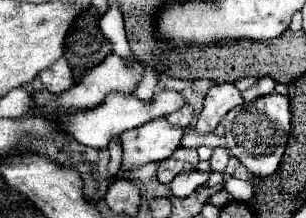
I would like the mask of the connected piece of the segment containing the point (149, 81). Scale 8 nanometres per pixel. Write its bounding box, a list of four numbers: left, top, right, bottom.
[135,70,157,100]

